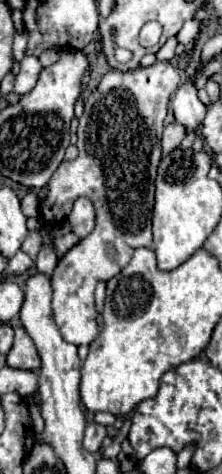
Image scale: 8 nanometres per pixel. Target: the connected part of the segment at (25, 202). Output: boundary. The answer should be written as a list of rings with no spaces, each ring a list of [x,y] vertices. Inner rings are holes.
[[[28,192],[22,200],[20,200],[22,212],[30,218],[30,216],[38,216],[38,196],[36,192]]]

